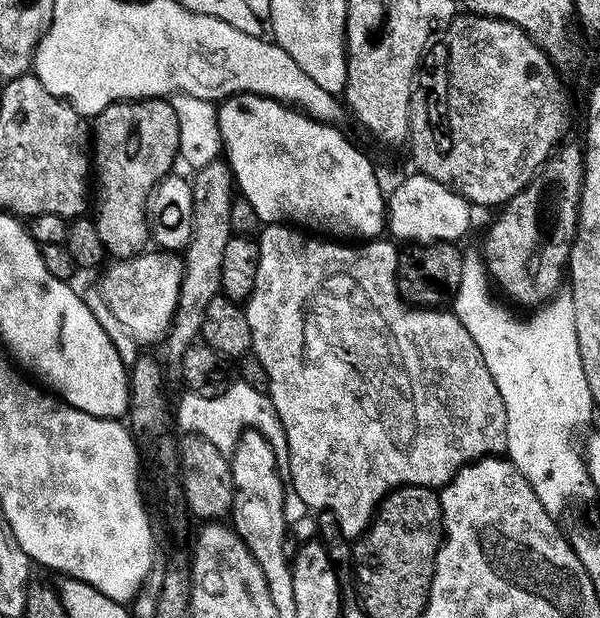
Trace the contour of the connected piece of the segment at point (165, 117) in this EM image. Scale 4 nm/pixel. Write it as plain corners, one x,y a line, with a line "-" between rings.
145,98
143,100
126,100
106,106
94,120
94,219
98,226
98,234
102,237
102,246
105,253
112,258
127,258
145,251
149,243
150,233
148,230
148,198
155,190
159,180
164,179
173,171
172,163
177,163
180,155
180,127
178,126
178,114
174,110
171,99
168,98

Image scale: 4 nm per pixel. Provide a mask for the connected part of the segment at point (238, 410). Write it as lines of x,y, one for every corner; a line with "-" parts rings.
236,380
220,395
206,396
189,391
183,395
174,414
177,425
180,424
182,428
181,431
198,433
209,439
227,457
236,449
238,438
244,431
250,429
268,432
271,446
275,451
277,467
287,469
289,448
285,444
285,431
282,430
281,420
274,410
272,399
263,389
258,390
246,382

